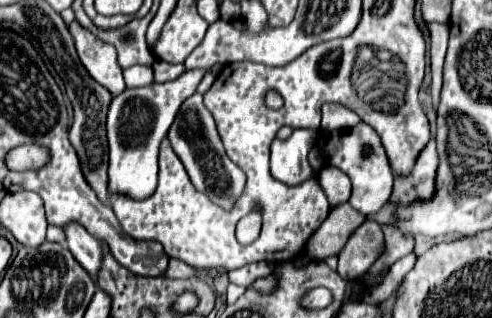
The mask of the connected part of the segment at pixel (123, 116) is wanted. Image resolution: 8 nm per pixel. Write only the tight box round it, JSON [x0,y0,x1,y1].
[107,70,207,198]

